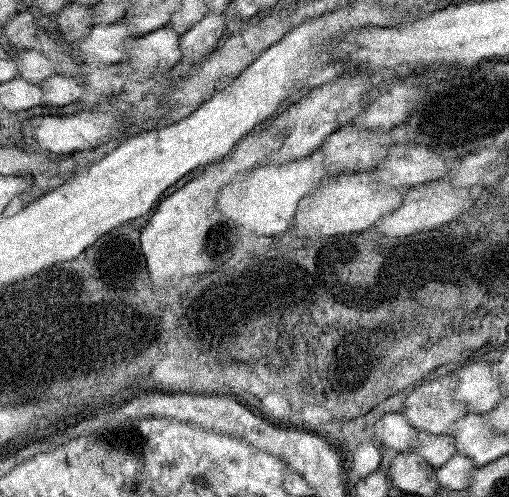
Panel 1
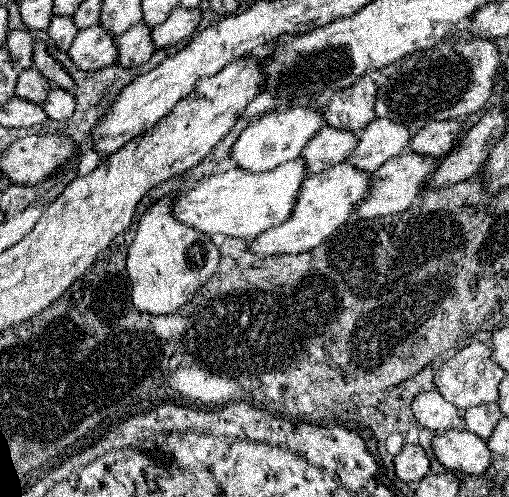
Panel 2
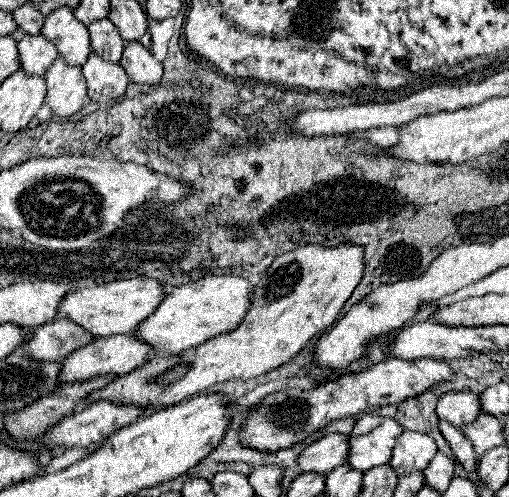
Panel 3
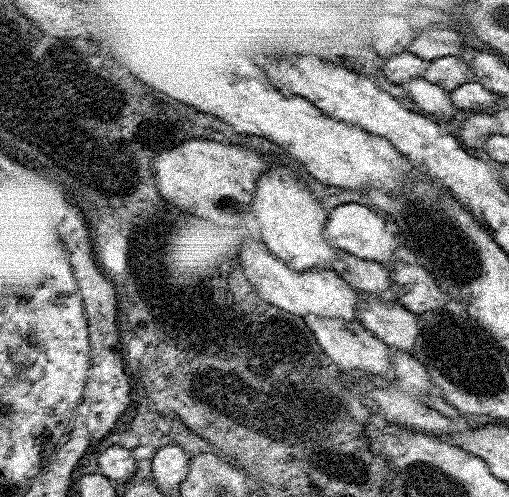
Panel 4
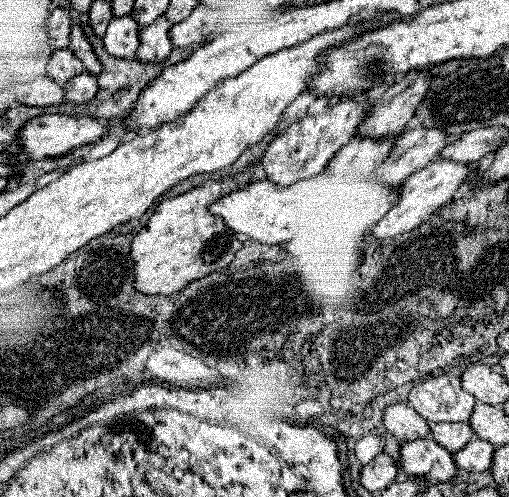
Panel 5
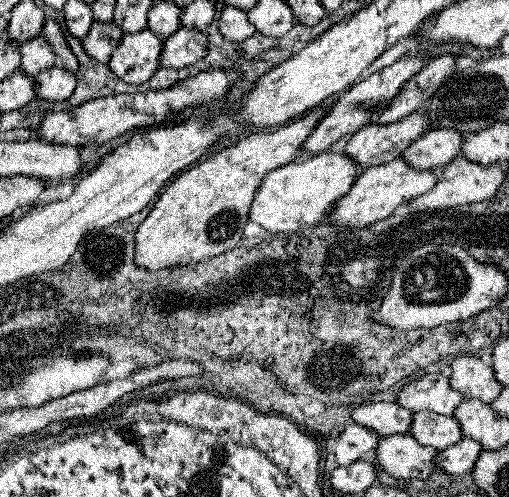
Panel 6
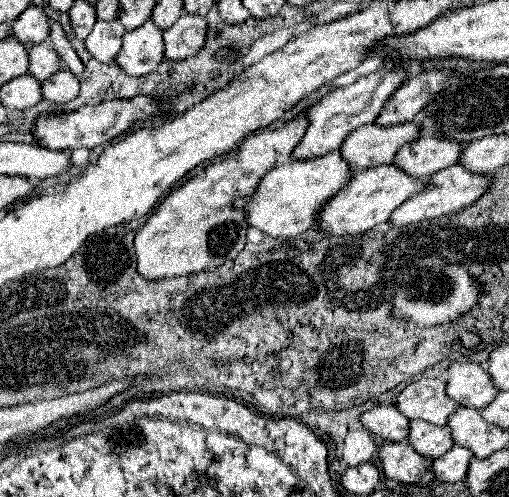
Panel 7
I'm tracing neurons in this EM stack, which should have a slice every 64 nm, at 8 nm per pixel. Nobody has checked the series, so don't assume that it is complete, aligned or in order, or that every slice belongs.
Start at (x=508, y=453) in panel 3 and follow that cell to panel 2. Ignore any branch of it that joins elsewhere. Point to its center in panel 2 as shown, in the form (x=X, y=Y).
(x=18, y=42)

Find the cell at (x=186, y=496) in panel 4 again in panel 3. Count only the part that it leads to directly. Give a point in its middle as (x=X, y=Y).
(x=106, y=81)

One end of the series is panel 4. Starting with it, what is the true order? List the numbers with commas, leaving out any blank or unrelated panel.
4, 2, 5, 1, 7, 6, 3

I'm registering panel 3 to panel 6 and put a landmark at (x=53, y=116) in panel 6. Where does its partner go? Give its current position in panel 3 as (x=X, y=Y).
(x=449, y=379)

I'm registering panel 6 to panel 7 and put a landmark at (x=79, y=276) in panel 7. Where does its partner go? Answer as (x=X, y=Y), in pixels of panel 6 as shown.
(x=78, y=280)

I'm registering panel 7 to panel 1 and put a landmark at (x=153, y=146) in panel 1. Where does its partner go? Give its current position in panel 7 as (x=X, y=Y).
(x=150, y=144)

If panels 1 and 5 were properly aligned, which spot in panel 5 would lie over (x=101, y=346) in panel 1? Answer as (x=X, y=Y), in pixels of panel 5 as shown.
(x=93, y=351)

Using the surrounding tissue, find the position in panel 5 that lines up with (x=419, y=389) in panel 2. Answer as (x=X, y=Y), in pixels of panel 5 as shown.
(x=396, y=402)

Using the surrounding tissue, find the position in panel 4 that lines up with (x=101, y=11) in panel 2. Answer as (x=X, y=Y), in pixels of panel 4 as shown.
(x=422, y=26)

